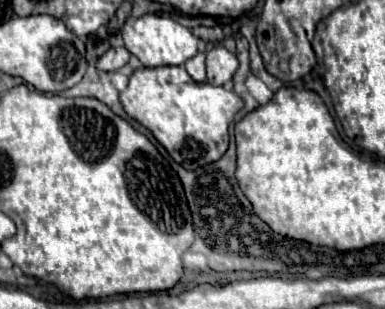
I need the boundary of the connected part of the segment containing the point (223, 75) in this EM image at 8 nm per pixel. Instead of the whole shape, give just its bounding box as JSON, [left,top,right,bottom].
[206,45,238,85]

